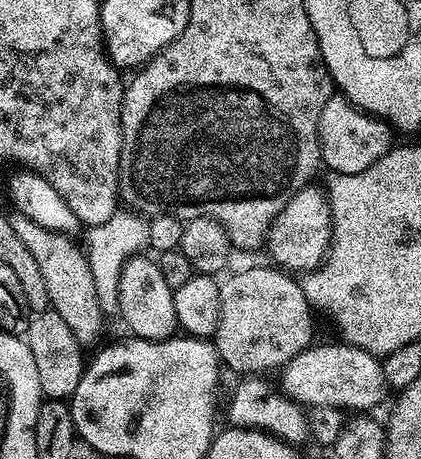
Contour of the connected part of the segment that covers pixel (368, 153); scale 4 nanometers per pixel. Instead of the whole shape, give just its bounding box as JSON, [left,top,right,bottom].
[319,93,395,175]

